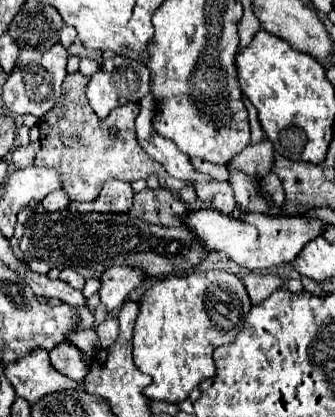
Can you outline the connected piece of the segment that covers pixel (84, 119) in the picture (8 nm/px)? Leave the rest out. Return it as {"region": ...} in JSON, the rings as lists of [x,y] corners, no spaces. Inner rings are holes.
{"region":[[[80,70],[66,74],[66,80],[62,84],[62,98],[38,122],[40,152],[34,158],[34,166],[56,168],[56,172],[60,172],[62,188],[66,190],[68,198],[78,202],[94,200],[100,194],[104,180],[110,178],[136,182],[146,180],[150,175],[159,177],[159,163],[146,156],[136,142],[134,118],[138,114],[138,104],[124,104],[112,110],[108,118],[100,120],[86,100],[88,80],[90,78]],[[110,128],[118,128],[120,136],[112,138]]]}

